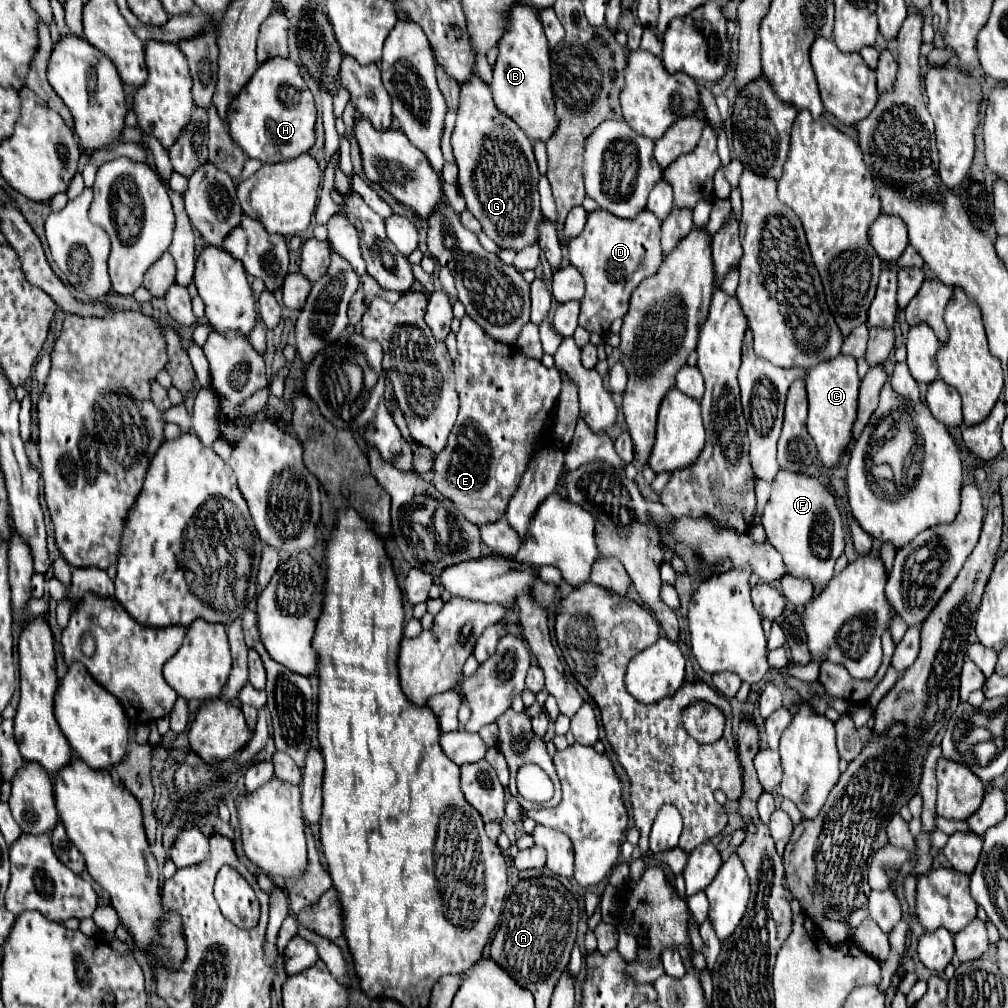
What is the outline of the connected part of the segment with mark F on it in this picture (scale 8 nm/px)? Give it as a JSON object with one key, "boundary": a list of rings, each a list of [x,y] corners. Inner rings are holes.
{"boundary":[[[779,471],[771,485],[771,499],[763,513],[769,543],[783,555],[791,575],[811,579],[815,591],[823,591],[833,577],[837,557],[843,553],[843,519],[833,495],[815,477]]]}

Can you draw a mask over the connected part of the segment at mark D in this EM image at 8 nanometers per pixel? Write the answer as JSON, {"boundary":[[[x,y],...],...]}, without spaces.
{"boundary":[[[601,207],[589,213],[587,223],[577,239],[567,241],[569,261],[581,271],[587,285],[579,311],[581,327],[605,335],[609,331],[609,325],[617,317],[623,317],[627,313],[629,299],[635,287],[645,277],[653,275],[663,261],[659,235],[661,223],[647,209],[643,209],[635,219],[619,219],[609,211],[603,211]]]}

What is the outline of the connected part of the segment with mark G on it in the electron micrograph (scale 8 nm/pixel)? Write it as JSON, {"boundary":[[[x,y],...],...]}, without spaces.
{"boundary":[[[479,73],[471,75],[467,83],[461,83],[457,123],[451,135],[451,147],[455,161],[459,165],[459,189],[467,201],[467,209],[479,219],[487,237],[491,237],[503,249],[517,249],[517,251],[527,247],[529,243],[535,243],[537,223],[541,219],[541,207],[537,193],[539,169],[533,155],[533,145],[527,139],[527,135],[523,135],[523,129],[509,115],[503,115],[495,107],[491,89],[487,83],[483,83],[483,79],[479,79]]]}

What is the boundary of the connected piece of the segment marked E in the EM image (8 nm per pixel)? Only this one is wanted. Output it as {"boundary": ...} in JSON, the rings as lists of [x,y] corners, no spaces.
{"boundary":[[[471,317],[461,319],[461,329],[457,333],[457,359],[455,359],[455,381],[459,393],[459,415],[455,427],[449,435],[445,449],[435,457],[435,487],[437,491],[451,499],[459,513],[471,523],[495,521],[499,513],[505,513],[509,497],[515,493],[519,479],[537,449],[537,435],[551,433],[551,411],[561,391],[561,381],[557,367],[547,369],[541,361],[521,355],[515,347],[491,339]]]}

